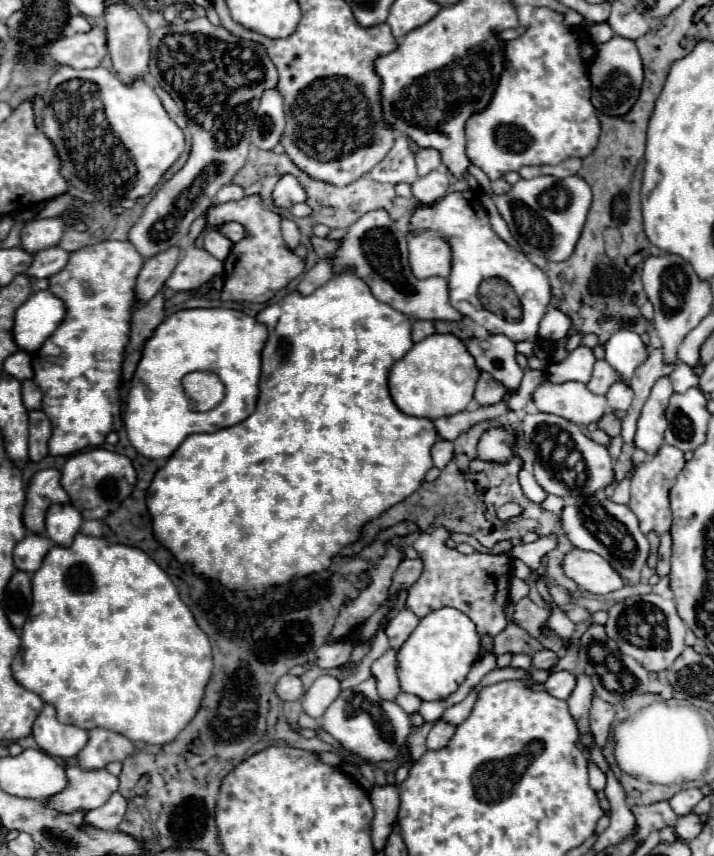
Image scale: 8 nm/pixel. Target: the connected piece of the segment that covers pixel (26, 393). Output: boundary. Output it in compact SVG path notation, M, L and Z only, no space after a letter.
M22 380L22 398L24 398L24 406L28 410L42 408L42 392L32 380Z

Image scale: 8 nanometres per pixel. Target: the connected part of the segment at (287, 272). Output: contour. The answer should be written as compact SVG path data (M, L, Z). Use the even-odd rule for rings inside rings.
M260 194L244 196L236 202L224 202L210 206L206 210L206 222L222 224L222 222L238 222L244 226L246 236L236 242L224 260L224 284L220 290L212 288L204 294L210 300L234 300L234 302L268 302L272 300L282 288L286 288L296 276L304 272L304 260L296 256L282 240L280 222L282 216L274 210L264 206Z

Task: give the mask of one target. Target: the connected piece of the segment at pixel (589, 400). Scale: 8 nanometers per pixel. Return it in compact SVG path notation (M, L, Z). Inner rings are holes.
M544 382L534 392L534 404L540 412L568 418L576 424L594 424L608 412L606 398L592 394L582 382Z

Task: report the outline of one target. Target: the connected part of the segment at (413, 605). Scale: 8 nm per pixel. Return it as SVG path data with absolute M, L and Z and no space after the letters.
M436 528L428 534L420 534L420 538L414 542L414 550L420 554L420 560L424 562L422 576L412 584L406 598L406 608L412 610L418 618L424 618L432 610L450 606L456 610L462 610L478 628L478 634L500 634L506 626L506 614L504 608L508 604L508 586L510 586L510 574L512 574L512 562L522 560L528 566L540 566L540 558L556 548L556 538L538 538L532 544L520 544L514 546L510 552L504 554L460 554L456 550L450 550L444 546L444 542L450 538L448 530Z

